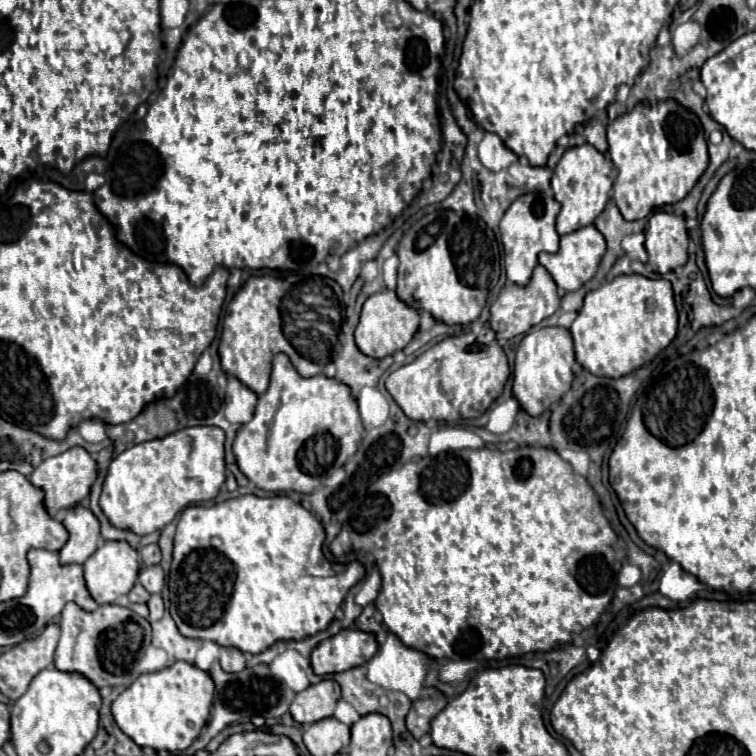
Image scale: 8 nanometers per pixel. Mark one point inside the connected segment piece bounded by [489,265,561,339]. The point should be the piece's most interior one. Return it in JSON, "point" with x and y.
{"point":[517,309]}

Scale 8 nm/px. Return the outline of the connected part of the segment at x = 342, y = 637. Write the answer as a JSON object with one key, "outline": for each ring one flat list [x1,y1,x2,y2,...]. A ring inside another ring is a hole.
{"outline":[[357,627,341,629,341,633,321,641,311,653,311,667,317,675,341,673,367,663,379,649,375,633]]}

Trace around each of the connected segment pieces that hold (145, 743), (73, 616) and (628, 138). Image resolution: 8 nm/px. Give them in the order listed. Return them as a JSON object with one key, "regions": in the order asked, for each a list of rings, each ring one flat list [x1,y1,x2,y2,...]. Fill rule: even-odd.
{"regions":[[[175,661,171,667,155,671,155,673,145,673,139,675,111,705,113,717,119,725,119,729,131,737,139,747,151,747,155,751,167,749,171,753,175,751,183,751,187,749,197,735,201,733,203,725,209,719,209,711,211,711,211,701,213,701,213,681,209,677,209,673,197,669,195,665,187,663,187,661]],[[67,603,59,621,61,637,55,649,55,667,61,671,77,671,99,689,123,685,143,647,143,623,147,623,143,617,115,603,99,605,95,611,83,611,77,603]],[[665,99,659,101,655,107,649,105,635,105,633,111,617,117,609,127,607,127,607,139,609,139,609,155,619,169,619,175,613,183,613,199,621,211,621,215,627,221,643,219,647,217,653,209,669,203,681,201,697,183,697,179,703,175,703,171,709,165,709,153,707,153,707,139,703,125,699,117,687,109,675,99]]]}

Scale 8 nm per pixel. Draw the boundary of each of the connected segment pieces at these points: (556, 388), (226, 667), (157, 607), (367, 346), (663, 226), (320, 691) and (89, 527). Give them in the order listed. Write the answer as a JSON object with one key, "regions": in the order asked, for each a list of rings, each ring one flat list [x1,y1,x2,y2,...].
{"regions":[[[541,327,537,331,527,333,517,349,515,371,513,371,515,373,513,395,519,399,521,409,537,417,545,409,549,409,551,403,561,399,571,389,573,363,575,363,575,353,573,353,573,339,569,329]],[[221,647,219,663,221,663,223,671,227,671,227,673,243,671,243,667,245,667,245,655,239,649,235,649,235,647]],[[151,595,151,599,149,599,149,611,151,611,151,615,149,615,149,621,157,621,157,619,161,619,163,617,163,611,165,611,165,605,163,605,163,599,161,599,161,595]],[[383,289,375,295,371,295,365,303,363,303,363,311,361,311,361,321,355,329,355,341,357,347,371,357,387,357,393,355,397,349,403,349,413,335,419,329,419,311,411,305,407,305,405,301,399,299,399,295,391,289]],[[665,211,653,213,645,227,645,237,649,265,655,273,663,275,687,263,689,235,683,217]],[[323,679,295,695,291,703,291,715,301,725,315,723,319,719,331,717,339,699,341,699,339,683,333,679]],[[75,505,67,509,63,525,69,531,69,541,59,551,61,563,85,563,99,545,99,519,91,509]]]}

